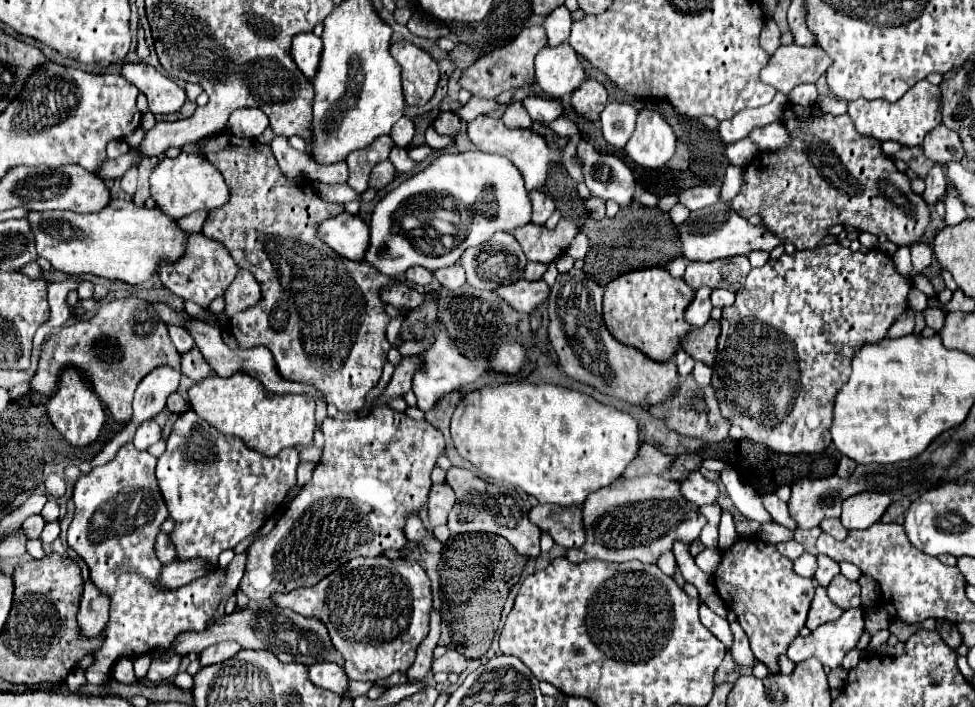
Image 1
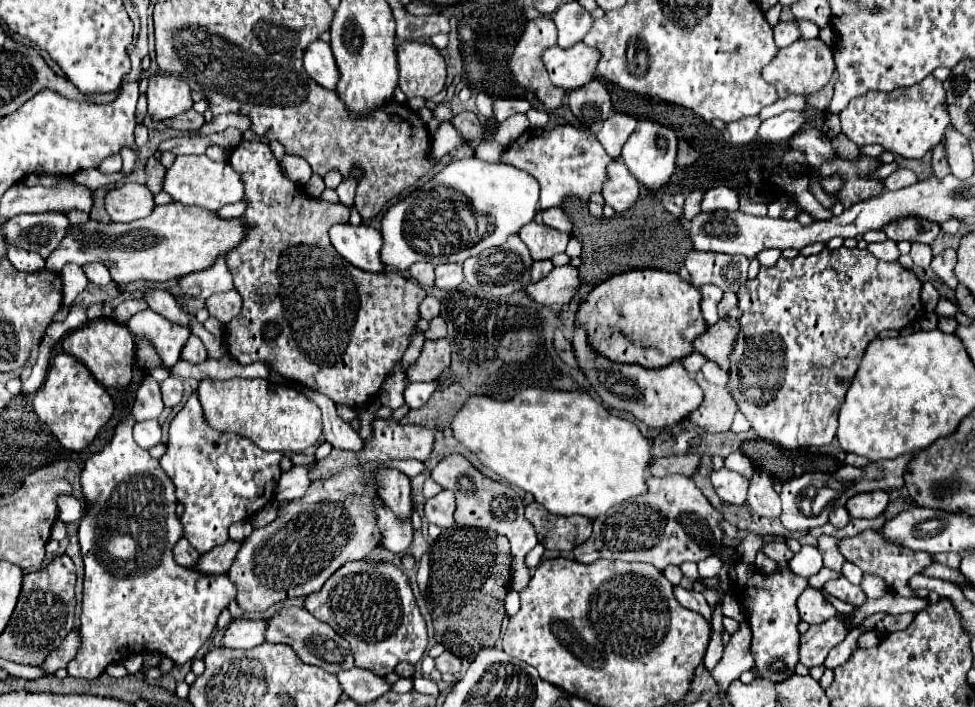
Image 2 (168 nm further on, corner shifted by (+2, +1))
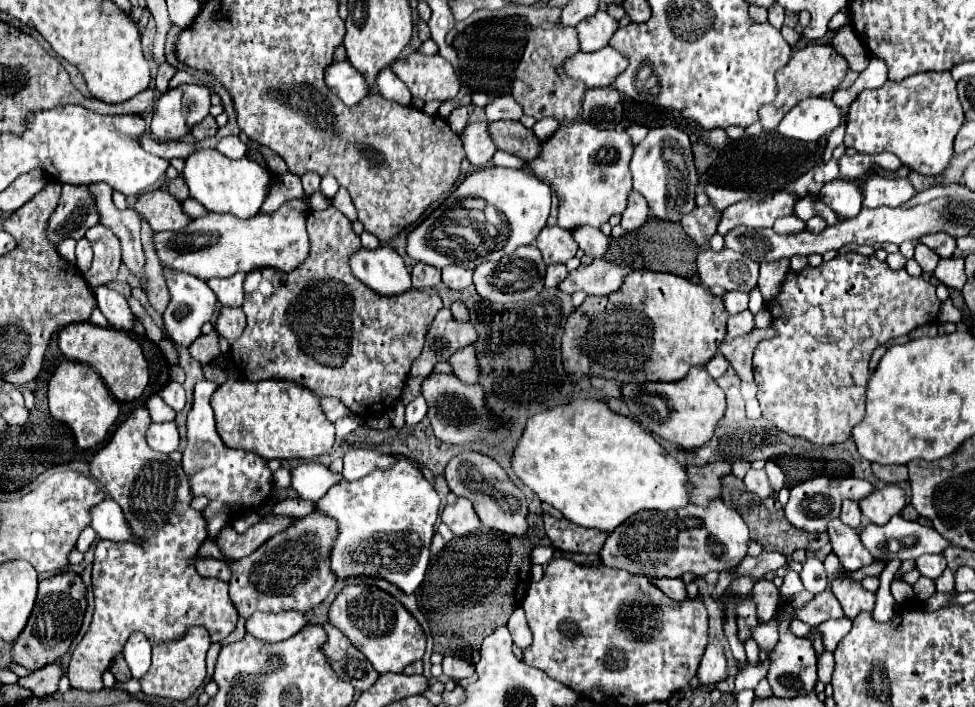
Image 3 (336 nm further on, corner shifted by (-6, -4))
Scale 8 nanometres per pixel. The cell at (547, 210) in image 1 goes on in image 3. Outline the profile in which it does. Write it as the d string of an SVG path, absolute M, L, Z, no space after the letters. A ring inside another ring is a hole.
M581 226L573 230L573 238L579 244L579 248L591 256L591 258L603 258L605 252L609 250L609 236L605 236L599 228L591 226Z

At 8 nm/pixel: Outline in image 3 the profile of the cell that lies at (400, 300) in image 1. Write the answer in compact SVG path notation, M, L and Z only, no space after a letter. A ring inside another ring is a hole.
M441 308L427 330L427 340L421 356L411 364L409 376L429 376L437 362L449 360L459 348L475 344L477 332L471 322L457 322L449 308Z

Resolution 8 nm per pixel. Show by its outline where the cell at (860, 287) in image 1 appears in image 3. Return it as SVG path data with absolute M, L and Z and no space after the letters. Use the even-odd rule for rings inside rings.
M843 254L843 256L835 256L831 262L823 264L821 268L815 268L815 270L805 270L803 274L795 276L789 272L785 284L783 284L783 290L779 296L775 296L771 302L771 312L773 312L773 328L779 332L777 338L773 340L763 340L757 350L755 350L755 356L753 356L753 368L755 368L755 382L759 386L759 392L757 392L757 400L761 404L761 412L763 412L763 418L769 420L775 428L791 434L791 436L801 436L813 444L837 444L837 442L845 442L849 436L851 436L851 428L855 424L859 424L859 420L863 418L863 412L865 412L865 388L867 388L867 380L869 380L869 358L873 354L873 350L885 342L889 342L891 338L897 338L897 336L905 336L909 334L913 328L917 326L923 326L923 324L929 324L937 318L939 314L939 298L935 296L935 286L929 284L927 280L923 278L913 278L913 276L907 276L905 270L891 270L885 262L879 262L875 256L861 256L861 254Z

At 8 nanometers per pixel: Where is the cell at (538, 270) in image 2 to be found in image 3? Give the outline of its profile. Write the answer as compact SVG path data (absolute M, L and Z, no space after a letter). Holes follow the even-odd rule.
M551 264L547 266L547 276L545 276L545 286L557 286L559 282L563 282L567 278L567 268L565 264Z

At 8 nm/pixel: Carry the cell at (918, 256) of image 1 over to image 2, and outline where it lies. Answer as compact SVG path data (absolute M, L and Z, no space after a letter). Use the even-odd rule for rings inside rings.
M913 243L909 255L911 255L915 267L921 267L921 269L925 269L931 263L931 259L933 259L931 247L929 245L923 245L923 243Z

